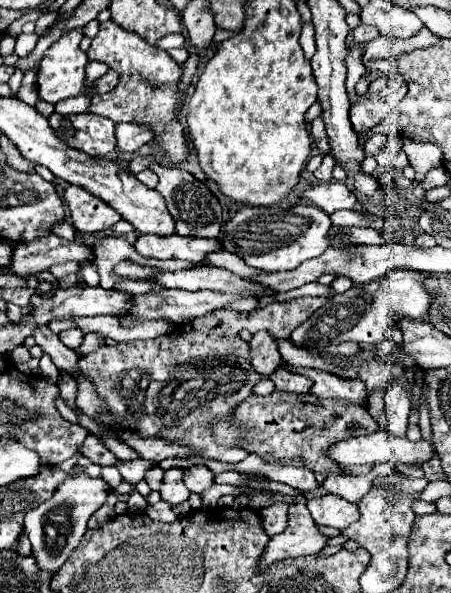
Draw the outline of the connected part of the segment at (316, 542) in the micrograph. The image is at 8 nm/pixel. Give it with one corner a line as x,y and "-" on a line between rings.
292,503
288,509
288,527
286,531
270,537
266,549
258,559
258,571
272,567
278,561
288,557
306,557
316,555
326,545
326,537
318,533
314,519
306,503

